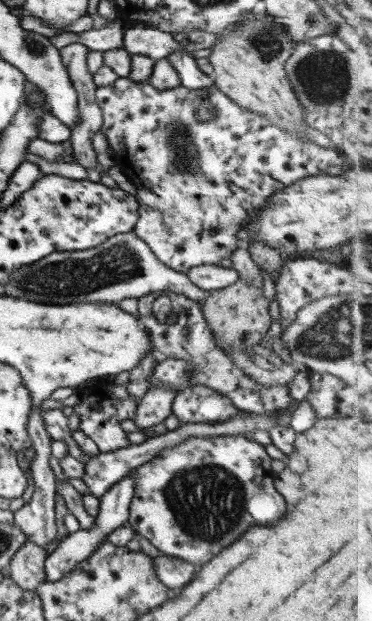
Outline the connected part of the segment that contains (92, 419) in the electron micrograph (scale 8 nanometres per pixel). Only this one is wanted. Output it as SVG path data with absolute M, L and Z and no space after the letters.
M112 383L108 388L93 387L88 392L79 390L79 393L82 402L73 407L74 412L80 416L79 428L96 442L99 453L110 453L130 446L131 443L121 423L126 419L134 420L138 402L132 393L128 393L127 383L122 386Z

